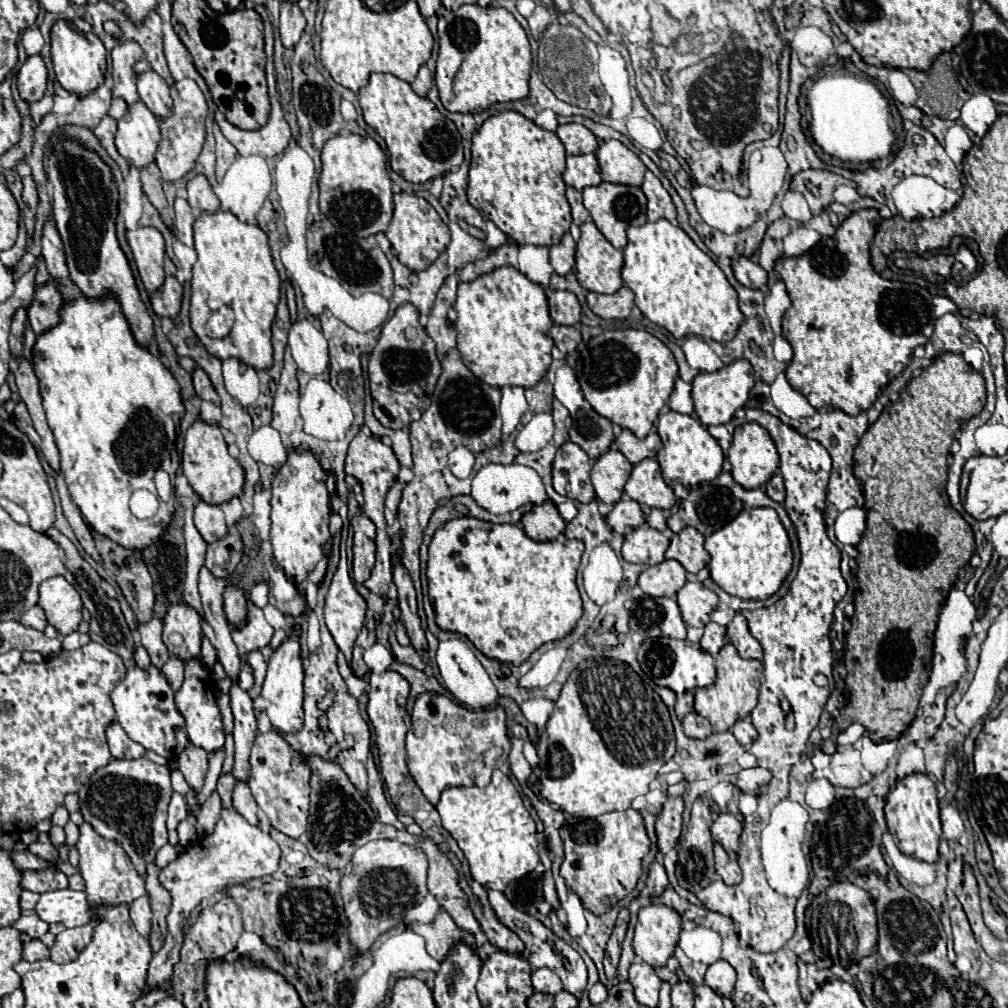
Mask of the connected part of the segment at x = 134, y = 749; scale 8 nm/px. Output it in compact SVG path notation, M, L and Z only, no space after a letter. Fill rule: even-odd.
M118 722L110 724L106 730L106 738L108 738L108 746L114 758L124 758L124 760L136 760L136 758L144 758L146 756L146 748L142 748L140 744L132 742L128 738L128 734L120 728Z

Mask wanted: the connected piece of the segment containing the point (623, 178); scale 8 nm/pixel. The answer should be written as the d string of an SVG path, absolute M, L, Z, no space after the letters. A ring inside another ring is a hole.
M604 140L596 152L600 162L600 176L604 182L640 186L644 180L646 166L630 148L620 140Z

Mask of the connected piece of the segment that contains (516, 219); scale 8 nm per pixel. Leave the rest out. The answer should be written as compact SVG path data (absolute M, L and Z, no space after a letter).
M504 110L490 116L472 138L468 202L520 246L554 246L572 224L570 206L564 196L564 168L564 144L554 132L536 126L520 112Z

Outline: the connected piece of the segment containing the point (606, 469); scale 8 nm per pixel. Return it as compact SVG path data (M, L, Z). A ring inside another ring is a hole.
M610 448L606 454L602 454L590 472L596 498L604 504L616 504L624 494L624 484L630 478L630 472L632 464L620 450Z

